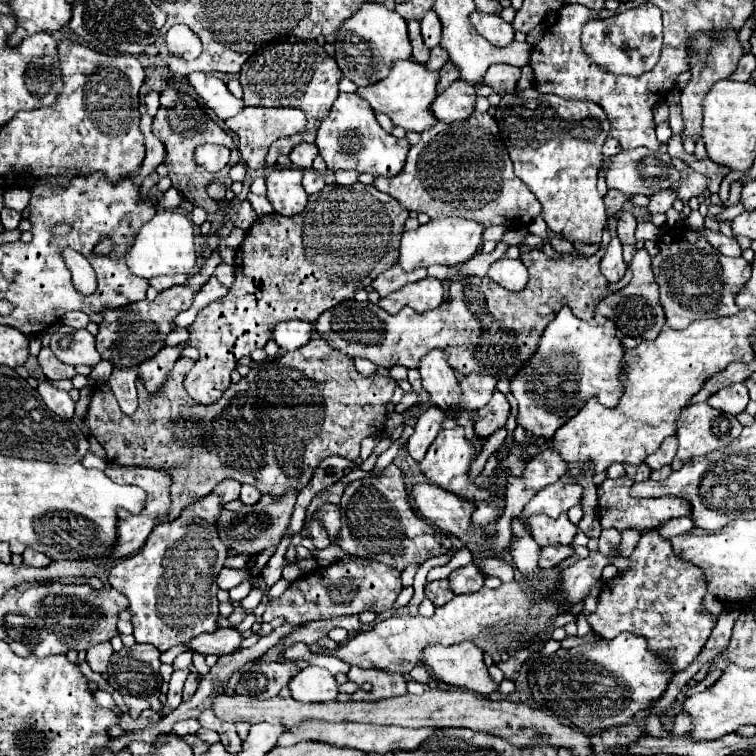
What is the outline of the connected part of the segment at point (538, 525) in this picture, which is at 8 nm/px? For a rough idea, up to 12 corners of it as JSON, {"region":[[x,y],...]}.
{"region":[[566,514],[528,518],[540,546],[572,544],[578,526]]}

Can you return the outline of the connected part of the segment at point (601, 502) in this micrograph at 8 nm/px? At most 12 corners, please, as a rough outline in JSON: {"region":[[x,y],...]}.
{"region":[[606,478],[598,488],[602,528],[660,528],[688,516],[676,496],[632,498],[632,480]]}

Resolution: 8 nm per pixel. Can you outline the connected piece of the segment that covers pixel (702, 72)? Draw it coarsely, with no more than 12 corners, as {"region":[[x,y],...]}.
{"region":[[736,32],[690,40],[690,82],[680,108],[684,136],[702,128],[702,100],[742,56]]}

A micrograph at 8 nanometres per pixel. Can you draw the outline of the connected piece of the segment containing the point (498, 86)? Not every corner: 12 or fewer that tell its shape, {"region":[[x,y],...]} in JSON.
{"region":[[492,64],[484,84],[496,94],[516,92],[520,68]]}

